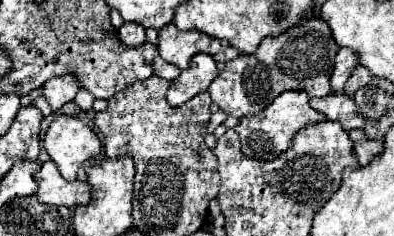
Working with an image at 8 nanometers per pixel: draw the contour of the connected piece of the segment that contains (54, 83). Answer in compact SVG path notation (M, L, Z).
M62 75L62 77L50 79L42 85L42 97L50 103L52 111L58 111L58 109L62 109L62 105L66 105L68 101L74 99L78 89L80 87L78 87L76 77Z

